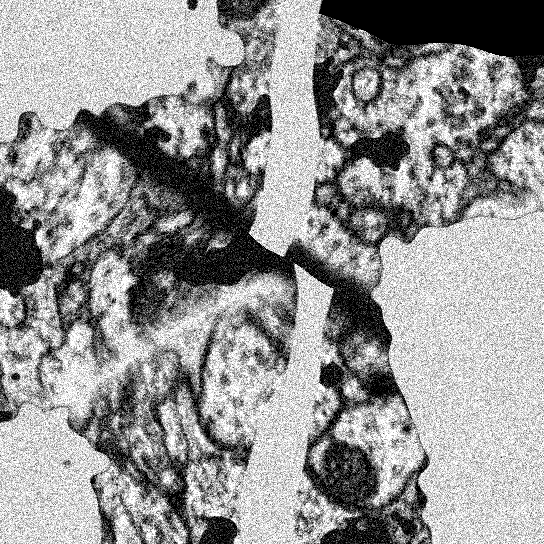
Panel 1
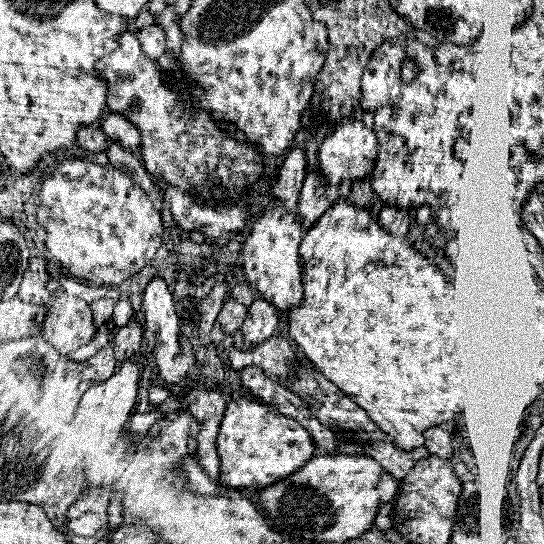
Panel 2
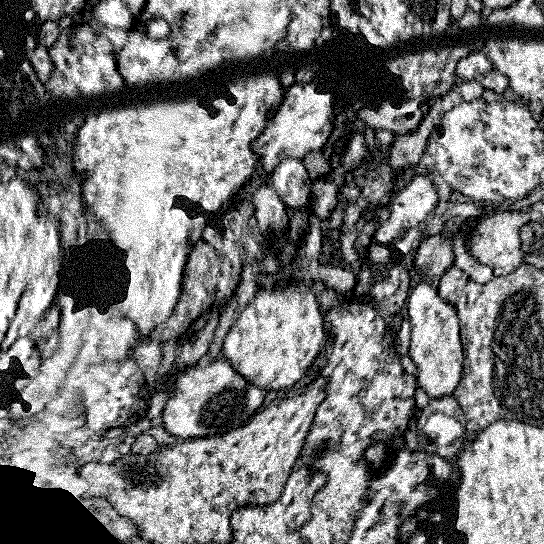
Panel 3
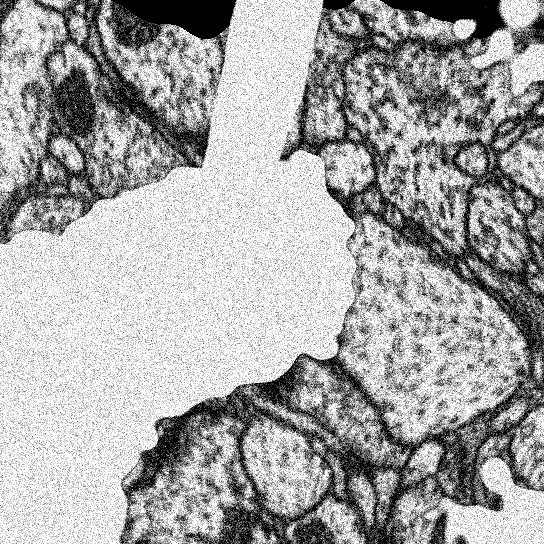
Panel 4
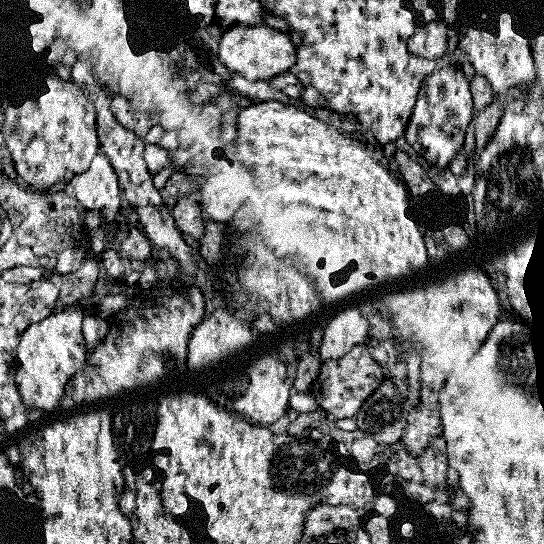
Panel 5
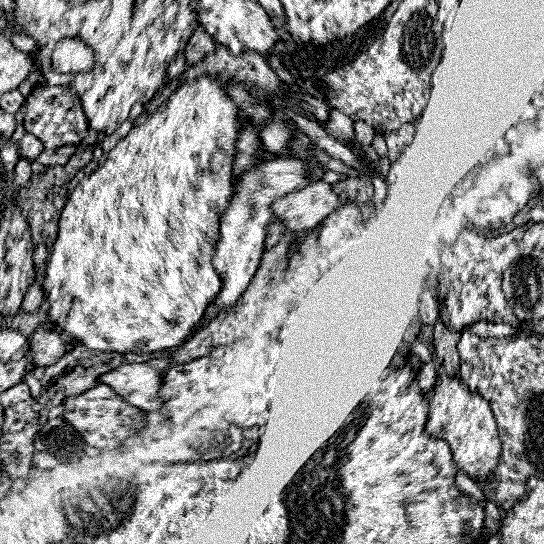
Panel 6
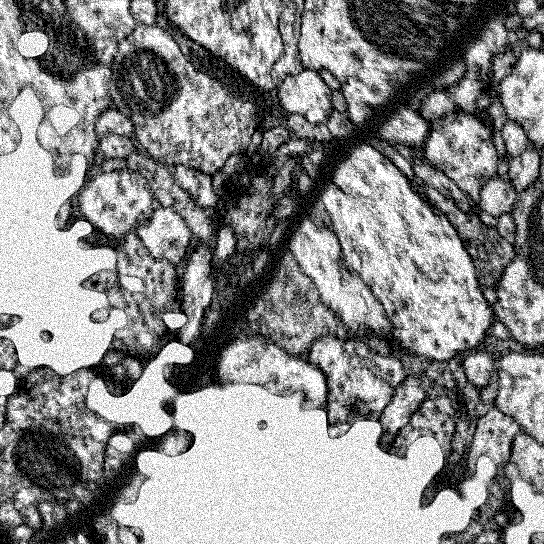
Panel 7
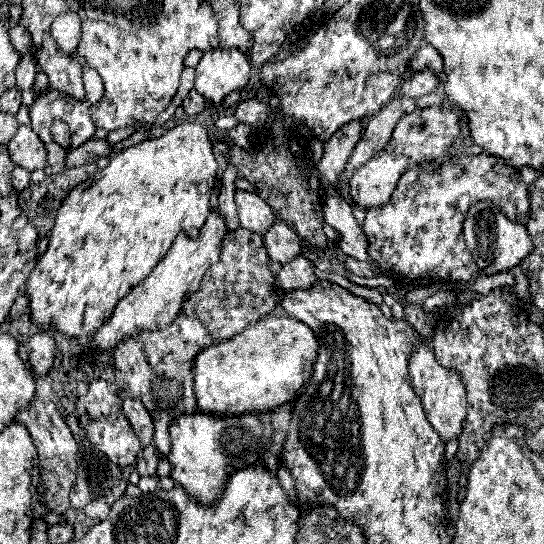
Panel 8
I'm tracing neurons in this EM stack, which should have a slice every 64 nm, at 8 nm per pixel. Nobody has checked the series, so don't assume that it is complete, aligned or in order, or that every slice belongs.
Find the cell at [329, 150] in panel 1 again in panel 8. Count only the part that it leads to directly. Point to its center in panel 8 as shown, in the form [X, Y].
[220, 72]

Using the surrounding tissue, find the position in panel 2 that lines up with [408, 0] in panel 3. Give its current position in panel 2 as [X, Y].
[239, 30]

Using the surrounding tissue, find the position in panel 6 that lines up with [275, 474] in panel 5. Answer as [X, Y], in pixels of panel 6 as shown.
[130, 504]

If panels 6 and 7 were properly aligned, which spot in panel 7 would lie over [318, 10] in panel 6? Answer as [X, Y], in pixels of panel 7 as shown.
[252, 51]

